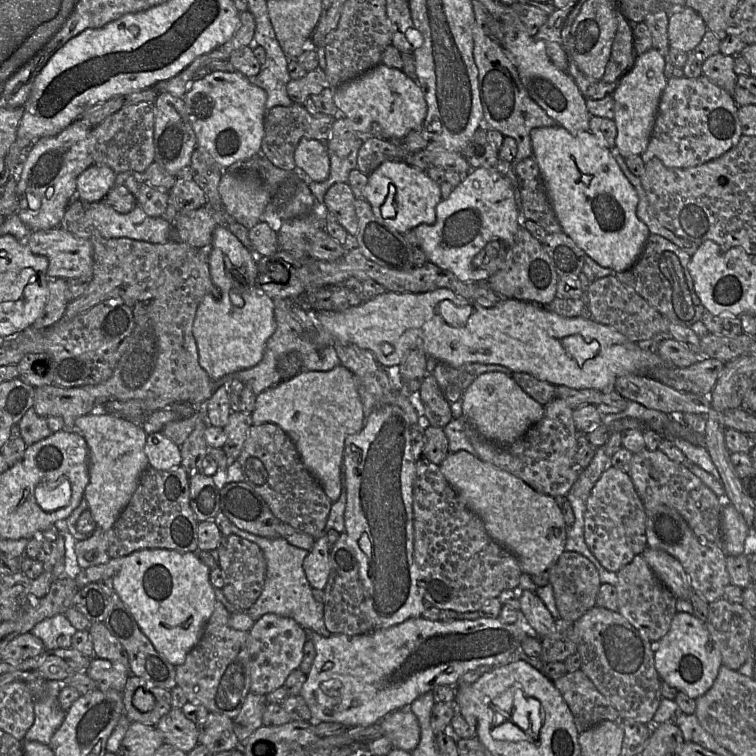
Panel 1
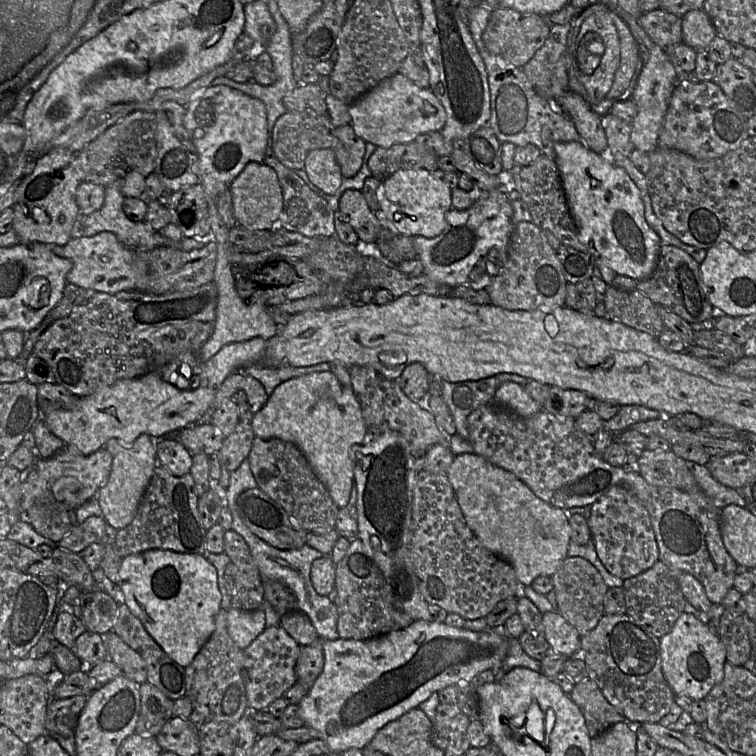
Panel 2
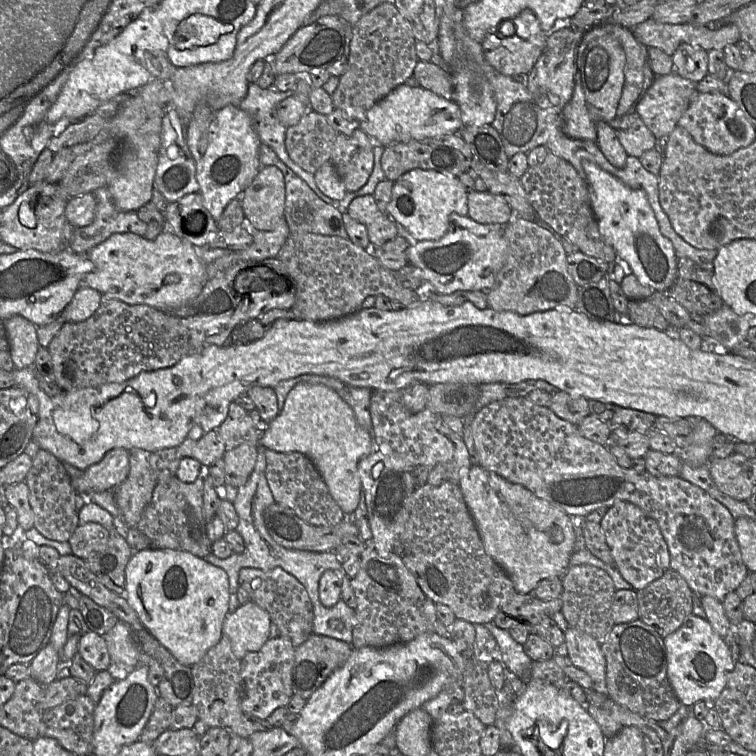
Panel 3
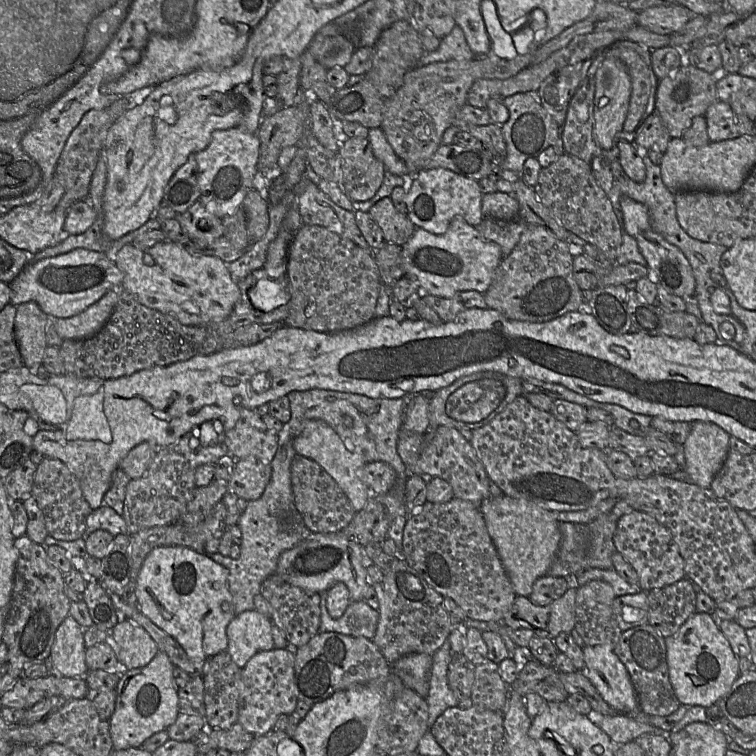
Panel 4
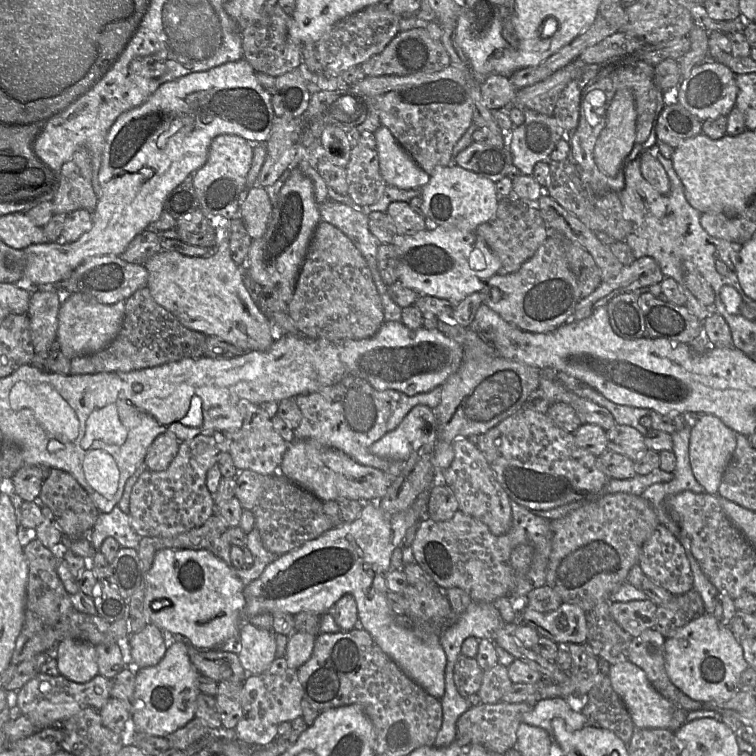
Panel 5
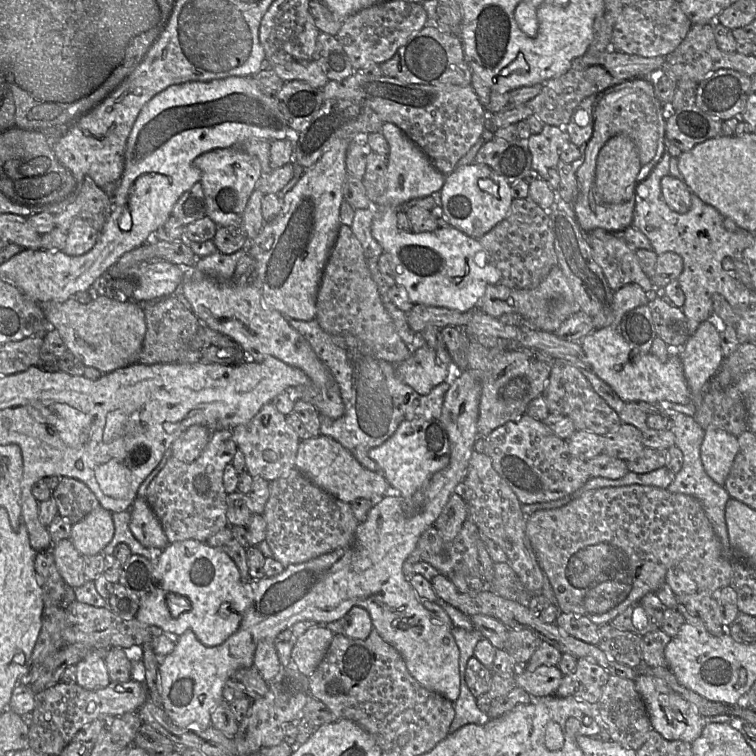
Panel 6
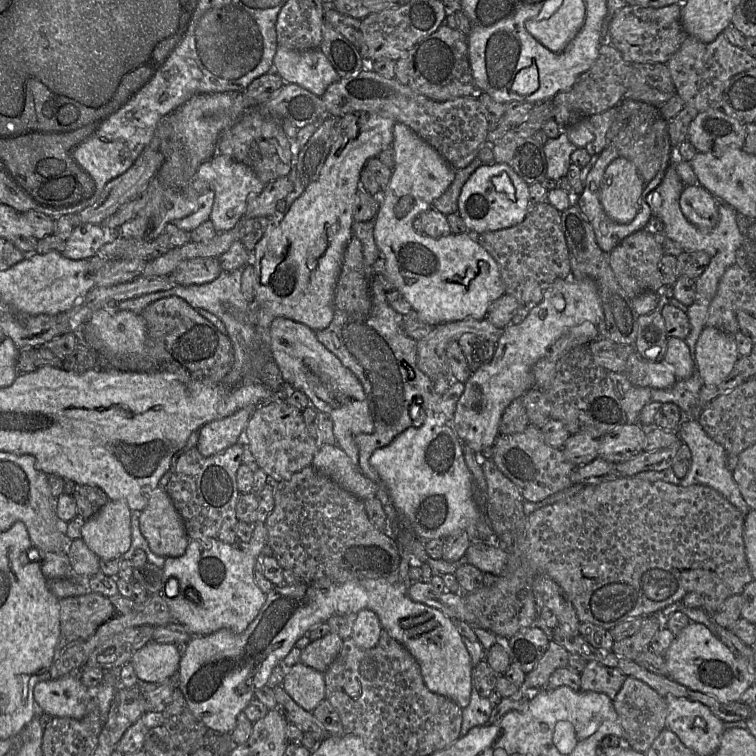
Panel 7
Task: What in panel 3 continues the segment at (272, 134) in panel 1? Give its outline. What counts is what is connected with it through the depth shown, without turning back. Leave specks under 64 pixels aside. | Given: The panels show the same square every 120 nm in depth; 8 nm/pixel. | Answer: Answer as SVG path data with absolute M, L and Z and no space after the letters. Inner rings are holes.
M308 110L301 120L286 129L285 147L289 157L306 172L314 174L323 164L331 162L337 131L328 122L327 117Z

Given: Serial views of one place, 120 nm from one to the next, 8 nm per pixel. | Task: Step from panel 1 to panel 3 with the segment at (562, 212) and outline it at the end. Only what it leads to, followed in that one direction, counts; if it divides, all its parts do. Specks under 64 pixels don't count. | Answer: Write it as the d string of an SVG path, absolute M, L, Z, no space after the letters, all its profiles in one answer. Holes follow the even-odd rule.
M583 160L582 168L589 187L591 208L604 240L614 248L618 259L628 263L632 274L642 284L648 285L654 290L666 291L673 285L677 277L678 257L671 241L661 233L646 193L642 189L630 188L591 161Z

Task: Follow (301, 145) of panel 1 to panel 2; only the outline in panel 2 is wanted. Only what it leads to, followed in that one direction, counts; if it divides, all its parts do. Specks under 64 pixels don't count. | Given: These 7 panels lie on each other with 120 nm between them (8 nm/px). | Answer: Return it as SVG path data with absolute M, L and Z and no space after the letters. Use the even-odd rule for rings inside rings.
M316 149L308 153L303 170L310 182L326 194L334 195L343 176L332 149Z

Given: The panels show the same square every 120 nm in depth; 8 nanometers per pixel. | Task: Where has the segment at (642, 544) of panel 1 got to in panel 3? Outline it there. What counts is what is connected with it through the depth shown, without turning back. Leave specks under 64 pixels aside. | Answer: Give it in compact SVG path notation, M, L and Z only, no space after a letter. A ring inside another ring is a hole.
M618 501L607 508L599 524L611 551L613 566L635 591L660 578L670 568L668 546L657 522L638 506Z

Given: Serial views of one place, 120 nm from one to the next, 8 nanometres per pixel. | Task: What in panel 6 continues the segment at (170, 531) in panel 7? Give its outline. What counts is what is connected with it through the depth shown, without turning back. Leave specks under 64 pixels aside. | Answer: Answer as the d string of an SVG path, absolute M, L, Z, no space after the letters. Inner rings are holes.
M144 496L137 497L129 511L131 532L143 546L161 550L167 547L169 541L162 525Z

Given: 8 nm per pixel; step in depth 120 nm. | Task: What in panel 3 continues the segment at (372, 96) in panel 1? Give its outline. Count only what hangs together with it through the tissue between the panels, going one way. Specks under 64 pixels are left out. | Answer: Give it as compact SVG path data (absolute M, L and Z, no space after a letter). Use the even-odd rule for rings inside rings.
M409 82L398 86L376 103L360 122L360 129L384 147L412 140L422 141L445 133L456 133L463 127L461 110L456 102Z

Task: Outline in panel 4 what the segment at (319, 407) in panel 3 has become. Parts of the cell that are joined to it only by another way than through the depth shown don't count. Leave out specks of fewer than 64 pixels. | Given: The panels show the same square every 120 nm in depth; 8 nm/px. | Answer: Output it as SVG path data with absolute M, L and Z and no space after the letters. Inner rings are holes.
M320 420L306 421L301 432L294 439L293 447L298 455L317 462L335 480L356 512L366 505L371 492L360 478L360 471L366 461L359 454L348 450L328 424Z

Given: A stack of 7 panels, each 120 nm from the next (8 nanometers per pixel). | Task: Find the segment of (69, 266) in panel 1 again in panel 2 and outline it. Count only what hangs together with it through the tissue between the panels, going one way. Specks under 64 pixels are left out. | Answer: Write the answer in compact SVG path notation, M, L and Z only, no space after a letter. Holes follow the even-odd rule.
M100 232L85 237L72 237L65 245L50 245L58 256L73 263L67 274L67 282L91 292L104 292L115 295L121 291L146 290L148 285L147 253L150 250L131 248L121 243L115 234Z

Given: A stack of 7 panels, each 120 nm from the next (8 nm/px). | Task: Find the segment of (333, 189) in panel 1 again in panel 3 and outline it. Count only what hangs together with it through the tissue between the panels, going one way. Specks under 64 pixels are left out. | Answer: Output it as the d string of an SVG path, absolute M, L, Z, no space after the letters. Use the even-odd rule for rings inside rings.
M373 195L355 197L347 214L366 226L370 248L377 248L399 235L396 222L379 210Z

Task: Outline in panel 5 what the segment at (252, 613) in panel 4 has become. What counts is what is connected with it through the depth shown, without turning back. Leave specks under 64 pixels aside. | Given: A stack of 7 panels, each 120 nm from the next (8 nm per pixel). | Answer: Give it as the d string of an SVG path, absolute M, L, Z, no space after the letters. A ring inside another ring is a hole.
M243 622L238 631L238 658L248 675L257 675L266 671L276 658L275 635Z

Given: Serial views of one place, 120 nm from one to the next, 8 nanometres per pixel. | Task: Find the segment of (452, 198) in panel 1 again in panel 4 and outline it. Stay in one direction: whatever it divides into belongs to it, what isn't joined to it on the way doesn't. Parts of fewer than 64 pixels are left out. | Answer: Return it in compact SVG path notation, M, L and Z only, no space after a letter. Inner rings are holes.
M461 217L453 218L443 234L416 228L401 247L404 276L416 282L425 294L444 298L451 298L468 290L485 294L503 259L500 246L486 239L477 227L468 224Z

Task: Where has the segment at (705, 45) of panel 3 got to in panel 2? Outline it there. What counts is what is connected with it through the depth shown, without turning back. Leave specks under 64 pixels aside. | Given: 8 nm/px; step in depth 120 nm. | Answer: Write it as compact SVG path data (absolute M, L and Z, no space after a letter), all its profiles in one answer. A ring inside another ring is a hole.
M659 8L641 14L637 20L654 44L662 50L683 43L681 16Z

